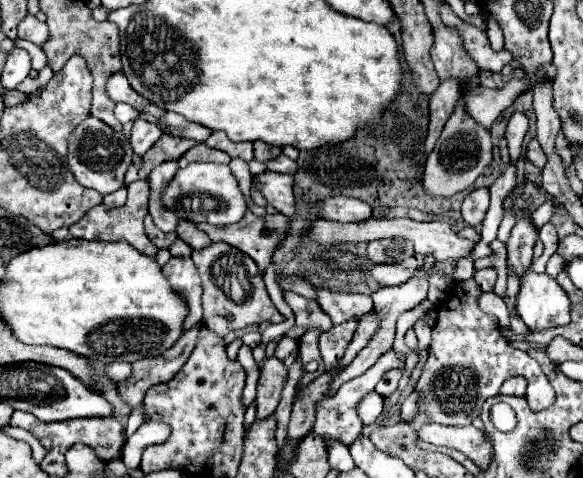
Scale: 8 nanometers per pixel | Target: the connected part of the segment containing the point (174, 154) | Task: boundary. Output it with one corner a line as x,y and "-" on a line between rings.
162,134
160,140
154,144
154,148
150,148
150,152
146,152
144,164
140,168
130,166
130,170
126,172
126,184
134,182
138,178
146,178
148,172
154,168
154,164
160,164
162,160
178,160
178,156
182,156
184,152
188,152
196,144
198,144
196,140

